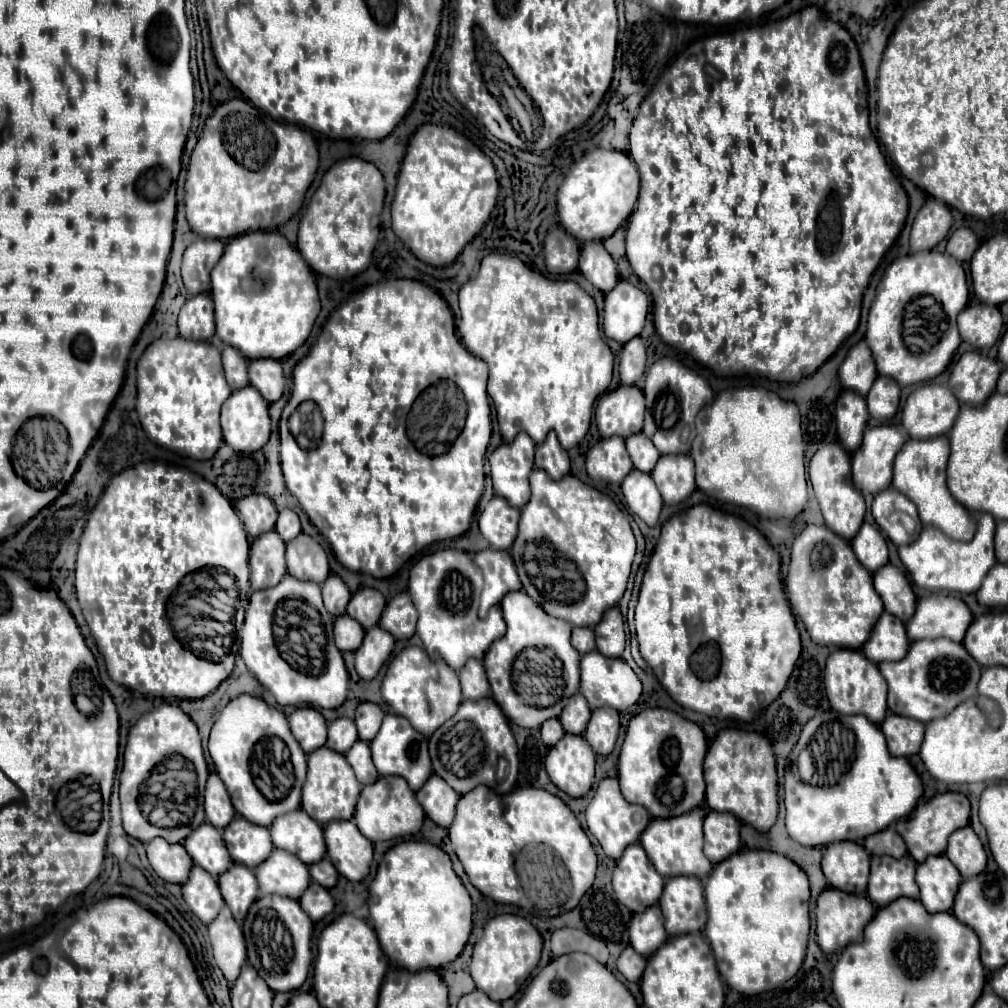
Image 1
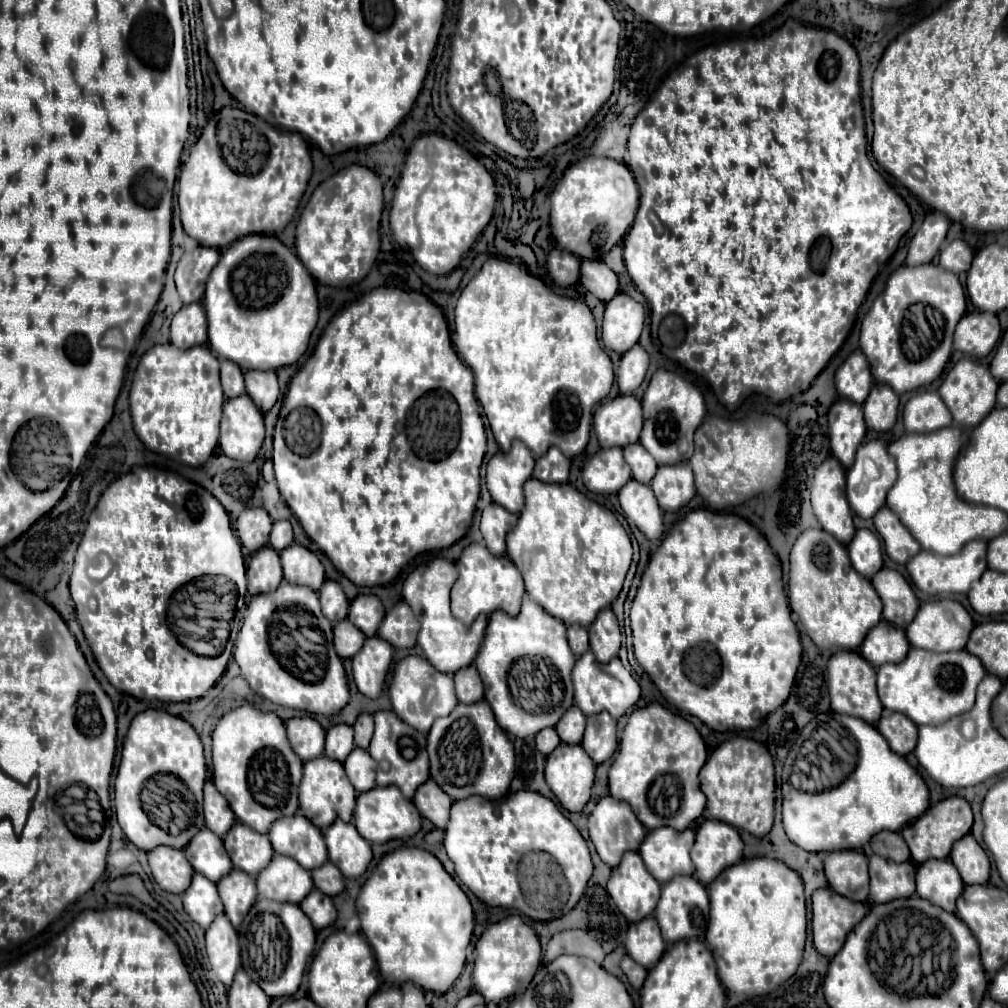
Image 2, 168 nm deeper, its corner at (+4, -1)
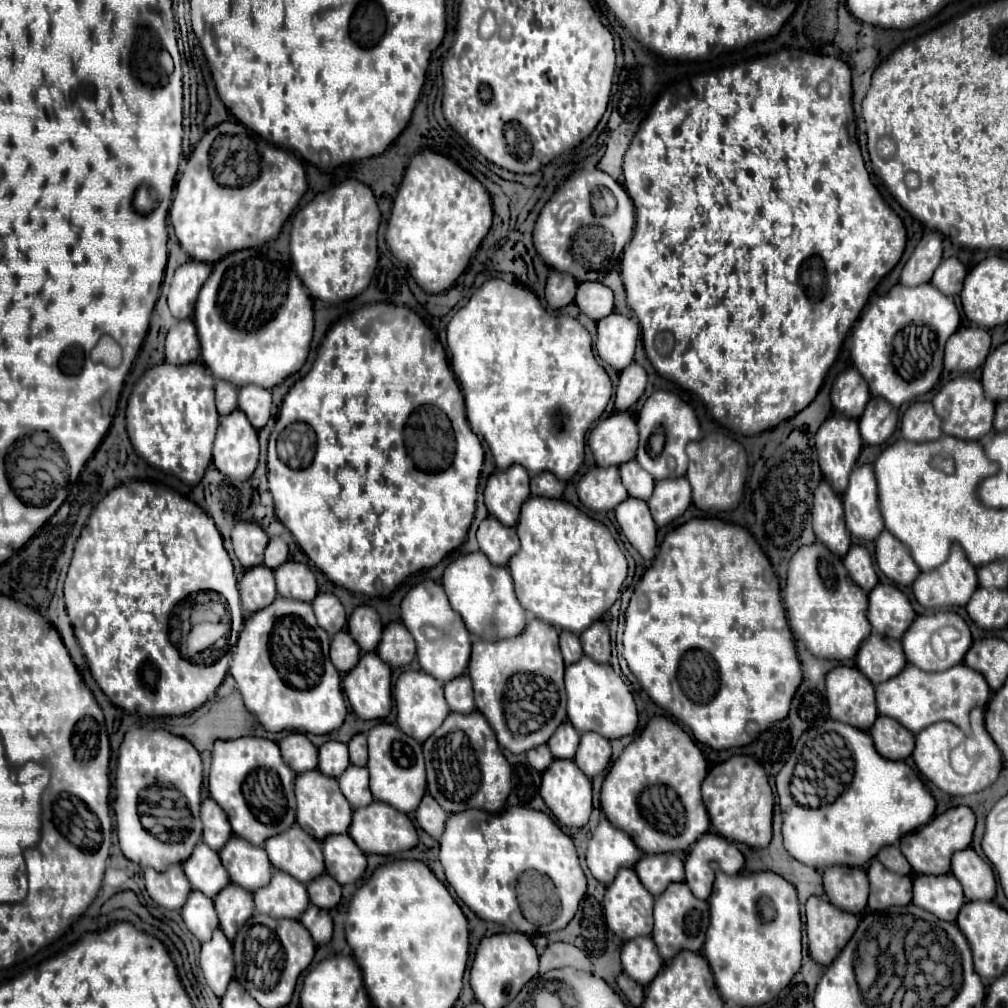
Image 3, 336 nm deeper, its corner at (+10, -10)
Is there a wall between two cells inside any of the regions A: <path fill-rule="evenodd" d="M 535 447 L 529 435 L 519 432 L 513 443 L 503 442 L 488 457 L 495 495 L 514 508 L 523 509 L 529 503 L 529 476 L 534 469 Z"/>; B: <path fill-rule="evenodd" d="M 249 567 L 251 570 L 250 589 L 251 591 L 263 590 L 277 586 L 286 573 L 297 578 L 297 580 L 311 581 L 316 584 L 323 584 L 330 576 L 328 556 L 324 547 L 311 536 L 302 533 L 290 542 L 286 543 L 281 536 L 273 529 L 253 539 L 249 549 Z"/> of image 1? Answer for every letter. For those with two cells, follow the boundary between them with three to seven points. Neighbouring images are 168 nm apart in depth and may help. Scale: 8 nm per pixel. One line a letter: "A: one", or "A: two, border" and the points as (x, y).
A: one
B: two, border (286, 543), (284, 557), (287, 572)

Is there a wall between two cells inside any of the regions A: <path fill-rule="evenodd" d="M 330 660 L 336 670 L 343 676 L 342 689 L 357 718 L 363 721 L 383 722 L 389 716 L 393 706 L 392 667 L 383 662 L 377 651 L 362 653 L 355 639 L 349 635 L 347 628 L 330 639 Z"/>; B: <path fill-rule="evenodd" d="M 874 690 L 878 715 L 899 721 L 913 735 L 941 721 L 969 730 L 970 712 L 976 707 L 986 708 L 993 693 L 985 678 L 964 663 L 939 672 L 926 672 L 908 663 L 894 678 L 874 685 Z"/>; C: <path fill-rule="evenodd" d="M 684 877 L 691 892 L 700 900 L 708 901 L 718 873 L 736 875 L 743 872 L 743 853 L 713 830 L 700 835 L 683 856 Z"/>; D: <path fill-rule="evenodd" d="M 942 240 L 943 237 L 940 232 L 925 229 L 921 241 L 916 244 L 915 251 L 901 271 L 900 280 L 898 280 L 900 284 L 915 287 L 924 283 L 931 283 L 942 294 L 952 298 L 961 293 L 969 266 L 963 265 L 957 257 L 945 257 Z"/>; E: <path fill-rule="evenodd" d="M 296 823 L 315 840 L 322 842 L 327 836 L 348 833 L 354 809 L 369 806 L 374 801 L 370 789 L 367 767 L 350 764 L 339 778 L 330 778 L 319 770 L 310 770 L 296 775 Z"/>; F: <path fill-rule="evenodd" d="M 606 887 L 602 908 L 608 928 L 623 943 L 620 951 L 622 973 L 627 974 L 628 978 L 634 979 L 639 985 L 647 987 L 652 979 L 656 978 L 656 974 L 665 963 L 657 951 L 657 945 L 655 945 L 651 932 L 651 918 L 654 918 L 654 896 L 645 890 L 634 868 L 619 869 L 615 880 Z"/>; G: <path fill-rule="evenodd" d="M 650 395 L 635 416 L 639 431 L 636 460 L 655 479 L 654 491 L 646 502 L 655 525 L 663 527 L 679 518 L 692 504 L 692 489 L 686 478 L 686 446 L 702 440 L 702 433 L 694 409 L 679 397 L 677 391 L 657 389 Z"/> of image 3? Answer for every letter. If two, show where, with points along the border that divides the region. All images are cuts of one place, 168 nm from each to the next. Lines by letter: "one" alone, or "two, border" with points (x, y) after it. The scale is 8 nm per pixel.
A: two, border (362, 653), (354, 666), (343, 676)
B: one
C: one
D: two, border (945, 257), (934, 269), (929, 280), (930, 282)
E: two, border (336, 778), (338, 788), (353, 809)
F: two, border (651, 935), (640, 935), (628, 939), (623, 944)
G: two, border (685, 477), (669, 477), (655, 481)

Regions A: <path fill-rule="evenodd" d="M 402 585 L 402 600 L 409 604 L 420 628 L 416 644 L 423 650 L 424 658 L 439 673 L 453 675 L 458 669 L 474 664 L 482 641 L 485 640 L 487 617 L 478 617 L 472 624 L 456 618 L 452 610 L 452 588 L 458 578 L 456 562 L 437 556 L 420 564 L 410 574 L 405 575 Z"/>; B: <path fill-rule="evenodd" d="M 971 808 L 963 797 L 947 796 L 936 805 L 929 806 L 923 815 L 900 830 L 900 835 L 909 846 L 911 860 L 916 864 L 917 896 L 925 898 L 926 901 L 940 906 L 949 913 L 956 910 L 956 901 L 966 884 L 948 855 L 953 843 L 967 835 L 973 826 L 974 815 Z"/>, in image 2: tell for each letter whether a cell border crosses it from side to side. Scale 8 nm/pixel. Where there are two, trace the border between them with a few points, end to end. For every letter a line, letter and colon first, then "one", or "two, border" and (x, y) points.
A: one
B: two, border (947, 858), (928, 858), (916, 866)

